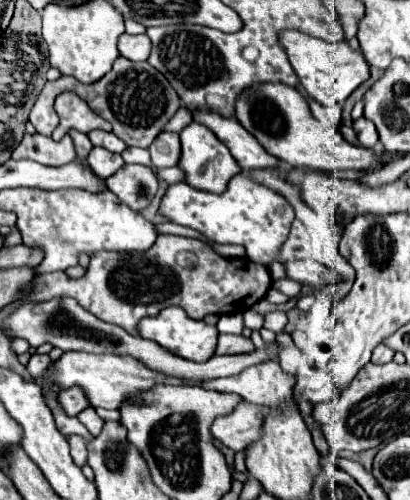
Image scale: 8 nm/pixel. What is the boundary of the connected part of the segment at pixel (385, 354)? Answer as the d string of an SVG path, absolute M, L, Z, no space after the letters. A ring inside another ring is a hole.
M378 345L374 349L374 355L372 355L372 363L390 363L392 357L394 357L394 349L390 349L388 345Z

